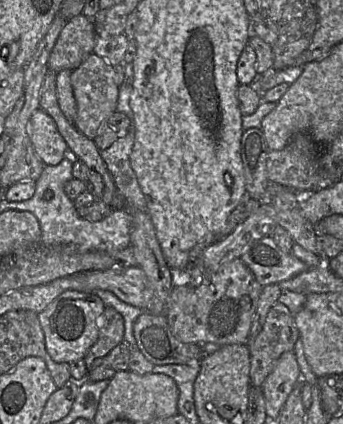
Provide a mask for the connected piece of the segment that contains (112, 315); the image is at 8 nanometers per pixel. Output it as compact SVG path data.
M106 306L99 323L99 336L96 343L86 354L84 361L88 370L92 369L100 358L124 341L123 316L110 306Z

